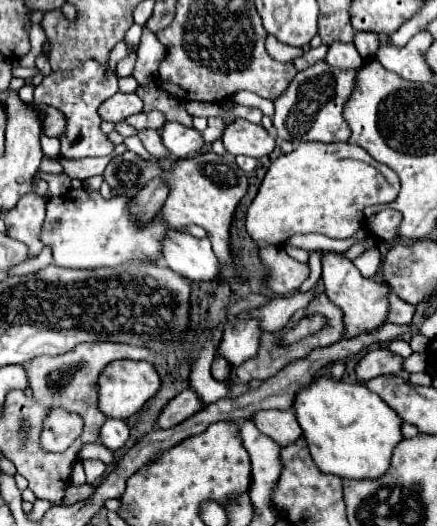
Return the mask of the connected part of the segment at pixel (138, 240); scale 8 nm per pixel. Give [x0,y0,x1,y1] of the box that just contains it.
[41,189,167,269]

